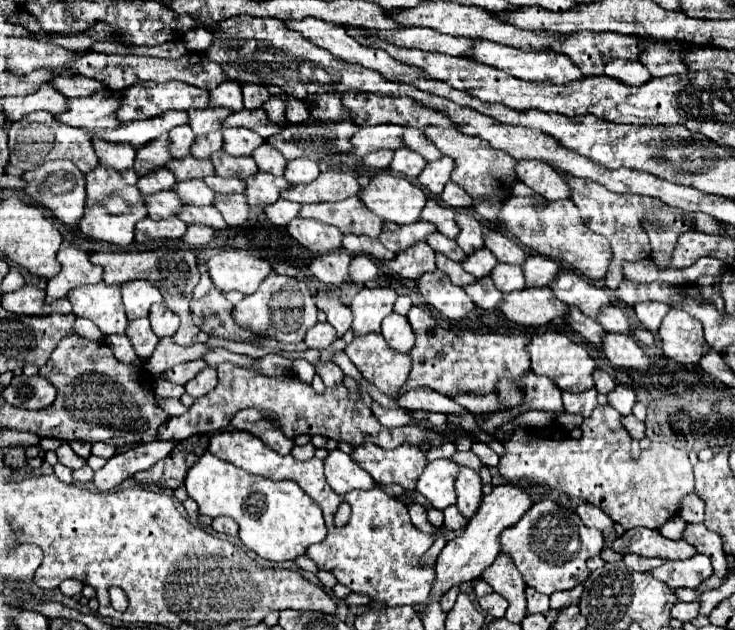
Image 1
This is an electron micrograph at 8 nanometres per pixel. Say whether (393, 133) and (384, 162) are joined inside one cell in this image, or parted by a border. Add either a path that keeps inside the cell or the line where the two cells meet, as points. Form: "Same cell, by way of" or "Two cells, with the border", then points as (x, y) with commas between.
Two cells, with the border (363, 159), (370, 152), (375, 152), (376, 150), (386, 149), (394, 151)

